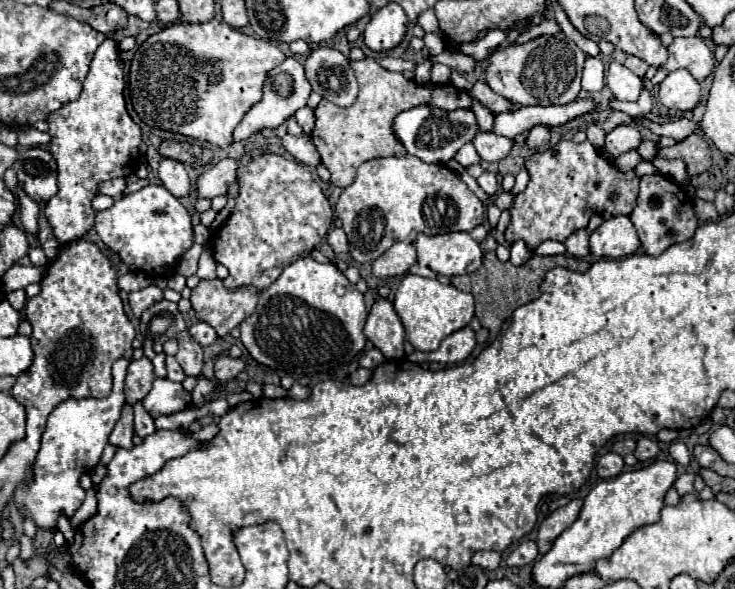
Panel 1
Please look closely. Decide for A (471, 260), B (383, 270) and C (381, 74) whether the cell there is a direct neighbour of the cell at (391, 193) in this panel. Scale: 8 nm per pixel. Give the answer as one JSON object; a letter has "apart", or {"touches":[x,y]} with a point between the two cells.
{"A":{"touches":[439,233]},"B":{"touches":[389,247]},"C":{"touches":[371,159]}}

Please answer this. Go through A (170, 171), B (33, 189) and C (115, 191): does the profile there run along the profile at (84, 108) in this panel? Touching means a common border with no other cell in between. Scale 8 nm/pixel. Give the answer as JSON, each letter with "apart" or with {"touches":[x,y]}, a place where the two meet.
{"A":"apart","B":{"touches":[56,174]},"C":{"touches":[109,179]}}

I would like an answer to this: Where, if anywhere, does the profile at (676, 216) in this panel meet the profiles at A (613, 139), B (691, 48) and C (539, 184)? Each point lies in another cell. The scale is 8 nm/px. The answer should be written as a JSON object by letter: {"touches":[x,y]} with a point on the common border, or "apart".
{"A":"apart","B":"apart","C":{"touches":[636,197]}}

